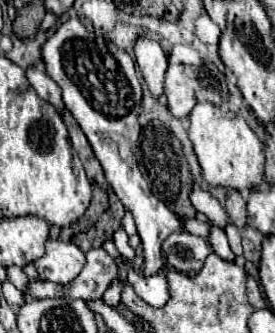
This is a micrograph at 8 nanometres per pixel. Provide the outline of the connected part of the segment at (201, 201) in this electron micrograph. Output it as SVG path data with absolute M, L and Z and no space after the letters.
M195 183L195 187L191 189L189 199L191 199L191 205L195 207L195 211L205 213L207 219L209 219L213 225L217 225L217 227L221 227L221 229L225 227L225 223L227 223L227 213L225 213L225 209L221 207L221 203L219 203L209 191L197 189L197 183Z

